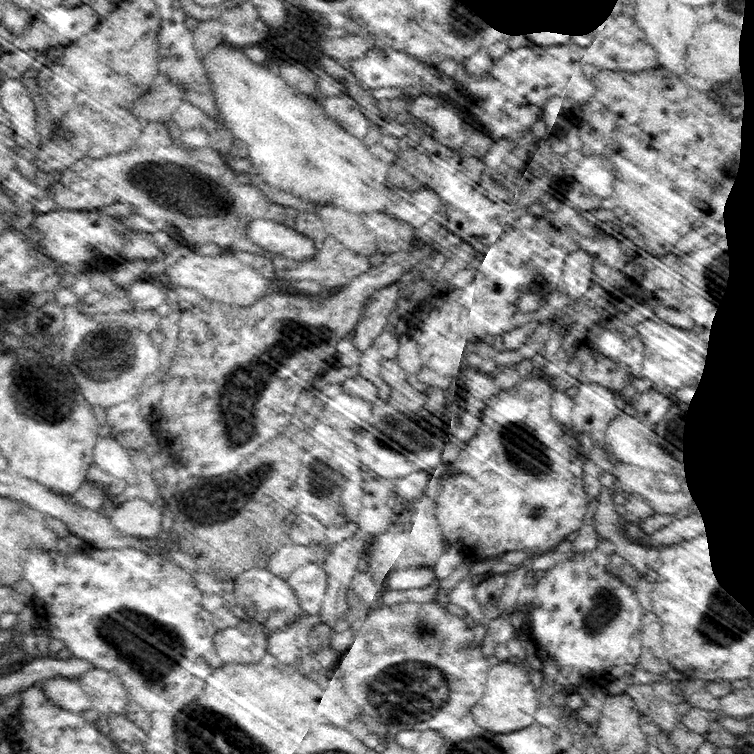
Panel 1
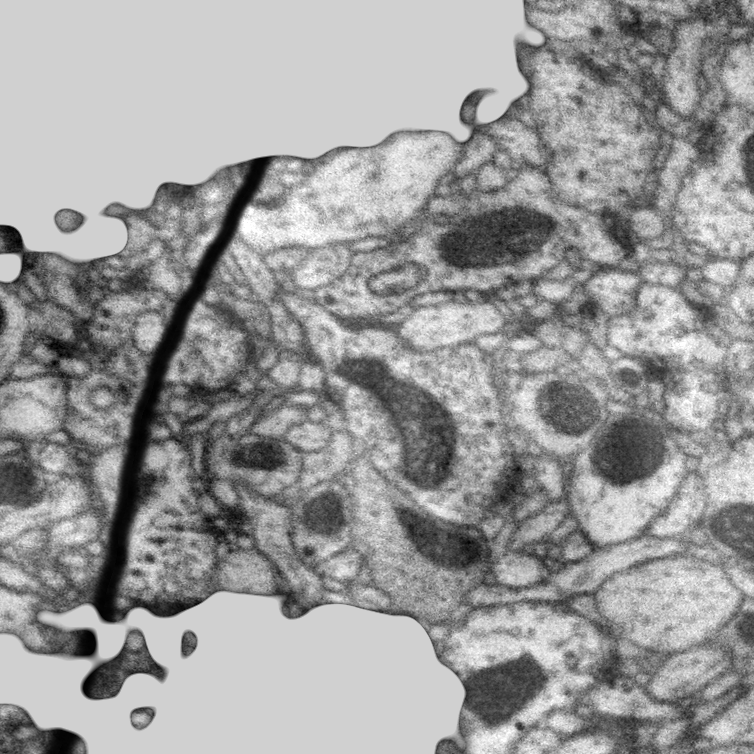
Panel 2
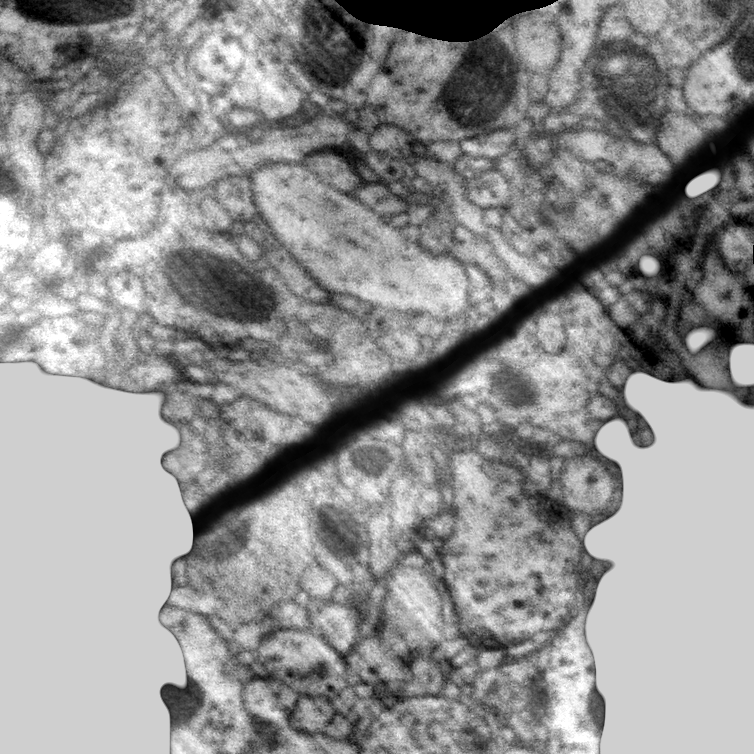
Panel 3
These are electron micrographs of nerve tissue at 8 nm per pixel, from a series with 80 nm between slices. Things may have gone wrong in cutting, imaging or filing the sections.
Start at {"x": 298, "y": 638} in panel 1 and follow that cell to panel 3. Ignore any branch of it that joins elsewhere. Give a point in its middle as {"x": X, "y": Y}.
{"x": 313, "y": 713}

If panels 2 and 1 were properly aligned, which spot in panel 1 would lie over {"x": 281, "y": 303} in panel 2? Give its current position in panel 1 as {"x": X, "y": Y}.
{"x": 391, "y": 278}

